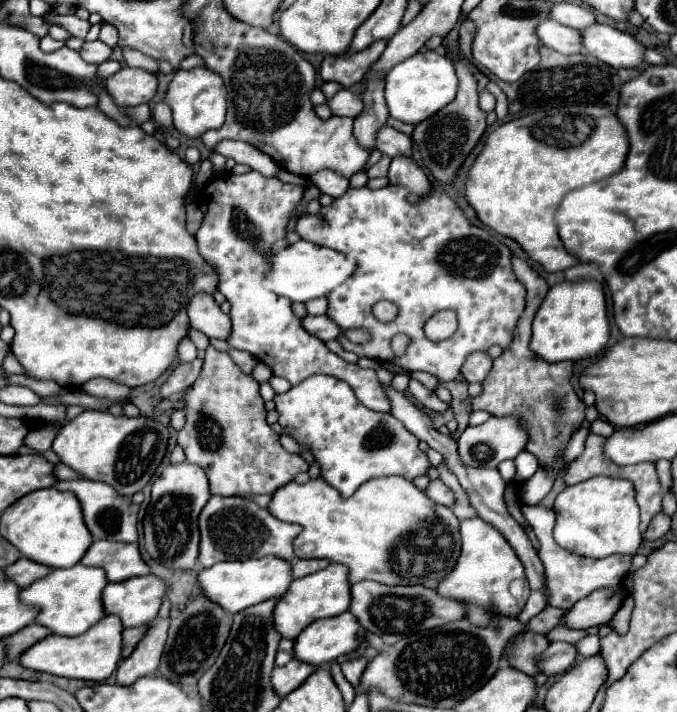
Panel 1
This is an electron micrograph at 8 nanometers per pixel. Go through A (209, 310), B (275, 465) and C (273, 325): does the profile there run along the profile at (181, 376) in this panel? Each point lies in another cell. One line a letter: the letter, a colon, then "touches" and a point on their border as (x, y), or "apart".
A: apart
B: touches (194, 381)
C: apart

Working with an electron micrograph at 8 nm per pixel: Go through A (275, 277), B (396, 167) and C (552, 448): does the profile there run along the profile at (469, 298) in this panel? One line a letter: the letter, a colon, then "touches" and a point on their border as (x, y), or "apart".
A: touches (325, 246)
B: touches (406, 192)
C: touches (524, 303)

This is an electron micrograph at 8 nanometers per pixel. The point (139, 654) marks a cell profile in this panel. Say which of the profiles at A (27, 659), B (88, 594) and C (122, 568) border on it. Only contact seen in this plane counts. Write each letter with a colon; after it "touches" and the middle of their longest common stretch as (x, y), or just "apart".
A: touches (116, 668)
B: apart
C: apart

